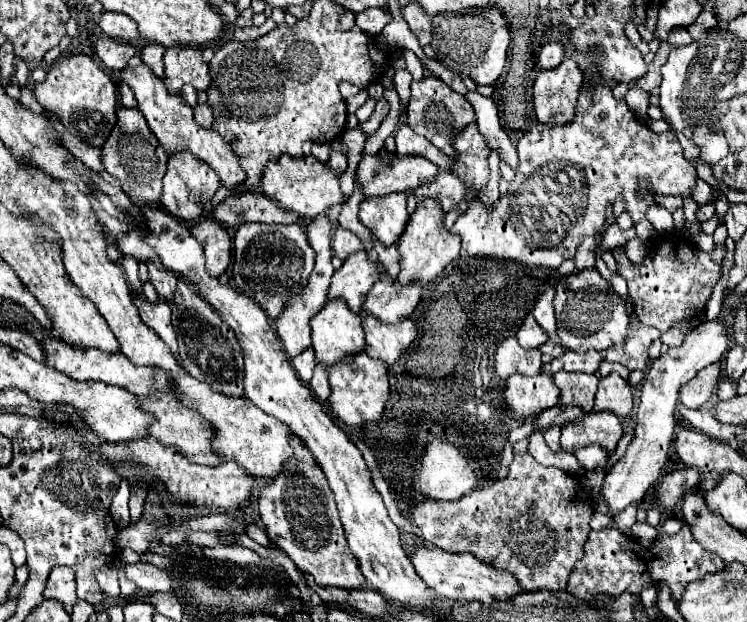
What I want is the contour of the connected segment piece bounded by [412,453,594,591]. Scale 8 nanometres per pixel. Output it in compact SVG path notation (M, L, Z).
M514 453L508 475L490 487L478 487L456 501L428 499L412 509L412 519L422 529L422 537L428 545L452 553L468 551L476 555L476 559L484 559L484 563L516 575L516 581L526 591L566 589L570 573L584 555L584 543L590 533L592 515L594 505L588 491L584 491L570 473L558 467L540 465L530 453Z

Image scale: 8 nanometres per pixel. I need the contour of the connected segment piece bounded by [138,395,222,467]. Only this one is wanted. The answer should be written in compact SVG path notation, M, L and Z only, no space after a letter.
M150 395L148 399L138 399L138 407L142 411L148 411L150 415L154 415L156 423L150 423L148 427L148 435L156 437L158 443L166 445L166 447L176 447L184 457L188 457L192 463L200 463L200 465L220 465L222 461L214 455L210 441L212 441L212 427L210 423L198 415L196 411L184 407L182 403L176 403L176 399L172 395Z

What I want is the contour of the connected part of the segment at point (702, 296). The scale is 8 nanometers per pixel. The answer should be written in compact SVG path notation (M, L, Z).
M670 235L668 239L652 241L650 253L640 267L632 267L620 247L614 249L614 257L618 261L618 275L622 275L628 283L628 293L634 299L636 315L644 325L652 325L664 333L676 321L700 315L720 277L724 247L714 247L712 253L702 253L686 237Z

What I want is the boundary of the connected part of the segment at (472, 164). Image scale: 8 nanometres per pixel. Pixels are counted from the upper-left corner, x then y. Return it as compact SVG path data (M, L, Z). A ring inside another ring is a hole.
M470 123L468 127L464 127L464 131L460 131L456 139L452 139L452 147L456 147L456 155L452 157L454 161L452 173L458 175L458 179L468 187L468 195L464 203L458 203L456 207L452 207L452 211L444 215L446 229L450 229L460 215L464 215L464 211L468 209L468 203L474 203L480 199L482 189L472 189L472 185L484 187L488 183L488 173L490 173L488 171L490 149L484 137L480 135L476 123Z

